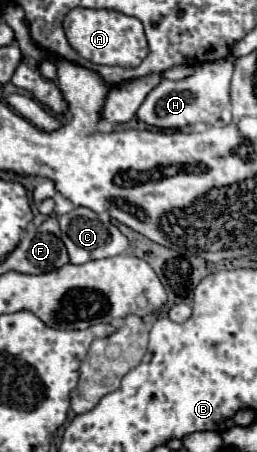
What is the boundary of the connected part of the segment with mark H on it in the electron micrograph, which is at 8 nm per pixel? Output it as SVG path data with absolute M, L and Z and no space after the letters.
M216 60L212 64L200 64L196 66L196 74L172 82L162 80L158 86L152 88L152 92L146 96L142 106L138 108L136 116L154 128L164 130L180 130L198 122L214 124L220 120L222 108L230 102L230 76L232 76L232 62L230 60Z

